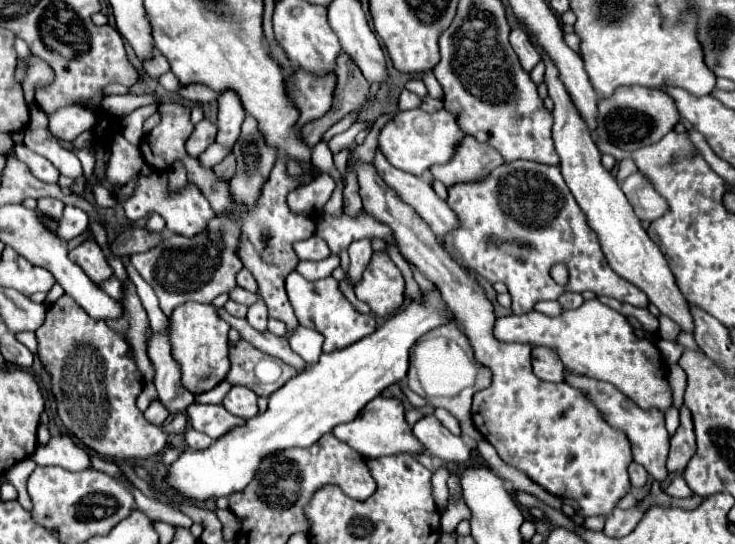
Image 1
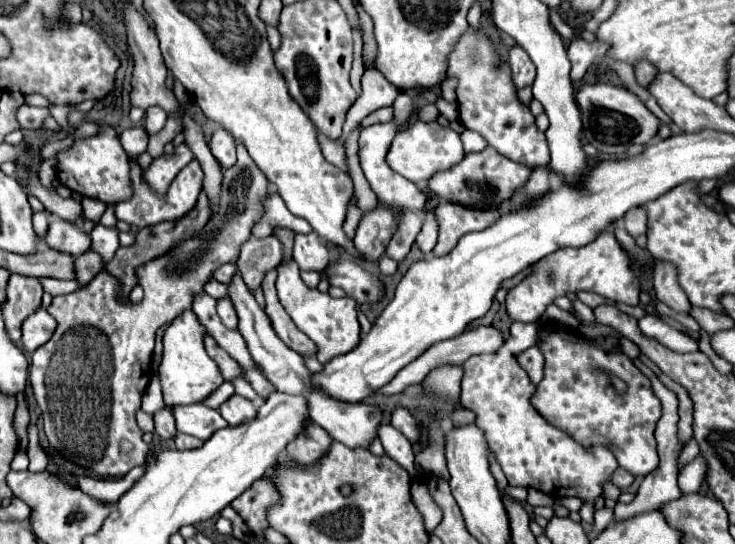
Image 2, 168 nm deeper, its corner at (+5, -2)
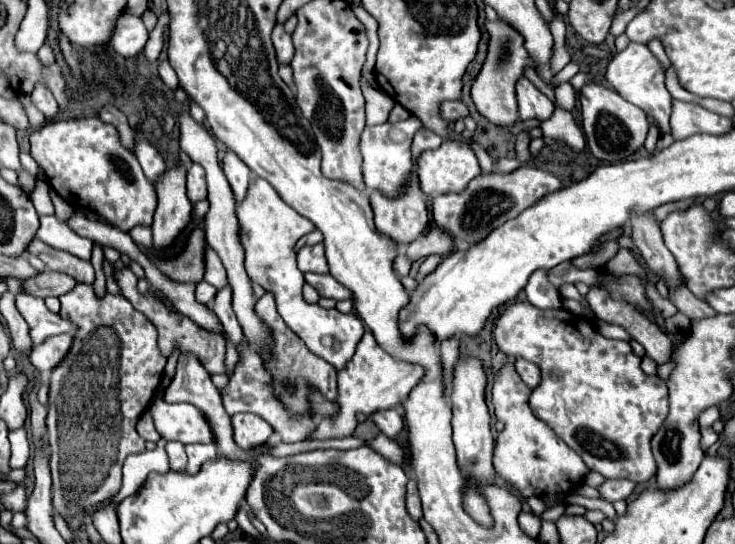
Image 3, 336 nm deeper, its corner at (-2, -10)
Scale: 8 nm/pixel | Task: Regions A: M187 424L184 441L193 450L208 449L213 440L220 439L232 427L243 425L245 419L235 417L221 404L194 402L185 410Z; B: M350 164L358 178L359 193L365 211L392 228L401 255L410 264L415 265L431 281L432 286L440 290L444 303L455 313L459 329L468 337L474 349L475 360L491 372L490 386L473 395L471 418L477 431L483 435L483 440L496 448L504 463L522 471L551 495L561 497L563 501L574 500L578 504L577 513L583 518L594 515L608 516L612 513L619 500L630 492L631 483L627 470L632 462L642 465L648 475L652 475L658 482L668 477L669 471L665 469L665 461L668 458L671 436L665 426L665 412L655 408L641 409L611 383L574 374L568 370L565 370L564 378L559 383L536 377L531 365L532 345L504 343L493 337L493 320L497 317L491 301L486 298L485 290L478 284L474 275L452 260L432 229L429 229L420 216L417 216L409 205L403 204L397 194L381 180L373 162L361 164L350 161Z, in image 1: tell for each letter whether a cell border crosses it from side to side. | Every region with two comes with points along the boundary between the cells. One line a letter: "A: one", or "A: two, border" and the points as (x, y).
A: two, border (188, 427), (204, 432), (212, 440)
B: two, border (562, 380), (577, 388), (607, 424), (624, 434), (627, 438), (633, 461)

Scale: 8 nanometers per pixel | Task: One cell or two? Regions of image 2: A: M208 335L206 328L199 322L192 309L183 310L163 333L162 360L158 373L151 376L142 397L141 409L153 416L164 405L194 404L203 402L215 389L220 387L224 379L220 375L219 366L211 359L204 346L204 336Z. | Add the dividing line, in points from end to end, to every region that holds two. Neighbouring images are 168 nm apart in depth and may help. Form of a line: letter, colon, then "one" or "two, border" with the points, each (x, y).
A: two, border (158, 373), (161, 394), (165, 404)

